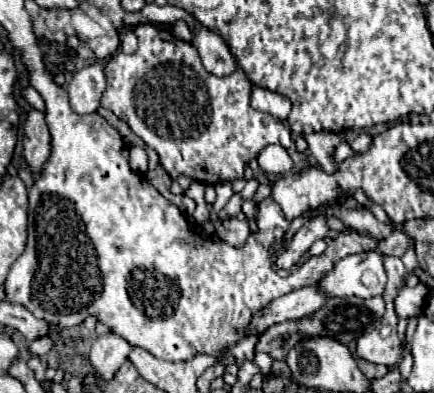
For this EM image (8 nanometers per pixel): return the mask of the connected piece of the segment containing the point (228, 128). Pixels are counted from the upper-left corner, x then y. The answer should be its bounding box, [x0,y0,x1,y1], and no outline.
[101,24,293,184]

